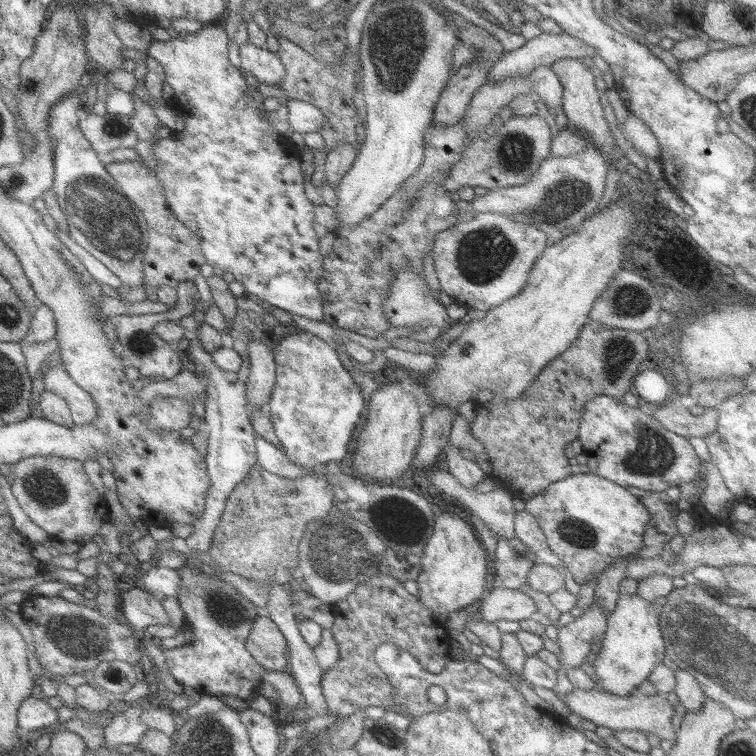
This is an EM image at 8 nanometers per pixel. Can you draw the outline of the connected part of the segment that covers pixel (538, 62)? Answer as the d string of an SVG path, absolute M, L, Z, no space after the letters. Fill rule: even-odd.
M541 31L539 35L529 39L521 47L504 52L486 73L486 80L487 83L492 83L505 77L525 77L538 66L550 67L552 62L562 58L580 59L584 56L591 58L593 55L595 55L594 50L591 50L590 46L565 33L555 35Z

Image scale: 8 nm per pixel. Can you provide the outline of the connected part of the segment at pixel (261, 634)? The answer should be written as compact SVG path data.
M264 613L257 614L253 619L244 647L263 670L279 672L287 669L284 636Z

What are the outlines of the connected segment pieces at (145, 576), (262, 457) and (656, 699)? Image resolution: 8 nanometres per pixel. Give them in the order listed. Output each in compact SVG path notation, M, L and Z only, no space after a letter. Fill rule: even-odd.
M154 566L146 572L138 571L135 575L137 587L141 590L157 590L167 596L178 596L180 578L175 569Z
M254 436L254 445L256 446L255 464L259 465L265 472L297 481L301 481L302 475L307 472L307 469L289 462L281 450L275 448L260 436Z
M598 688L589 691L572 690L559 699L568 708L570 714L577 714L580 718L593 723L595 726L609 730L637 731L643 735L652 734L659 741L674 741L674 729L671 727L671 717L675 715L673 699L663 695L643 696L638 694L627 697L609 695Z

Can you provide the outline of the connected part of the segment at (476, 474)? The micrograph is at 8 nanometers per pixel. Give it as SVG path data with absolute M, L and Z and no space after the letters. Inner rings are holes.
M450 444L445 448L441 459L446 464L446 471L464 488L473 489L486 478L475 461L462 458L459 455L459 448Z

